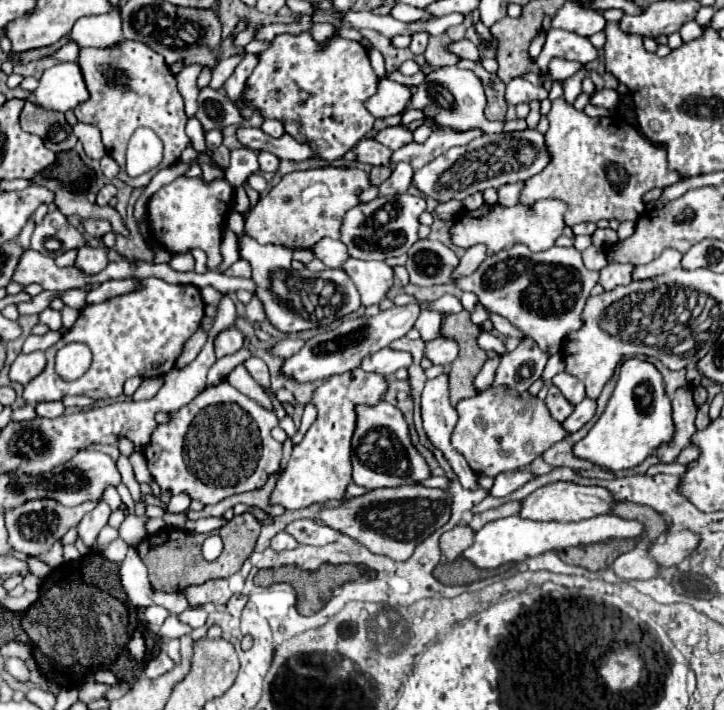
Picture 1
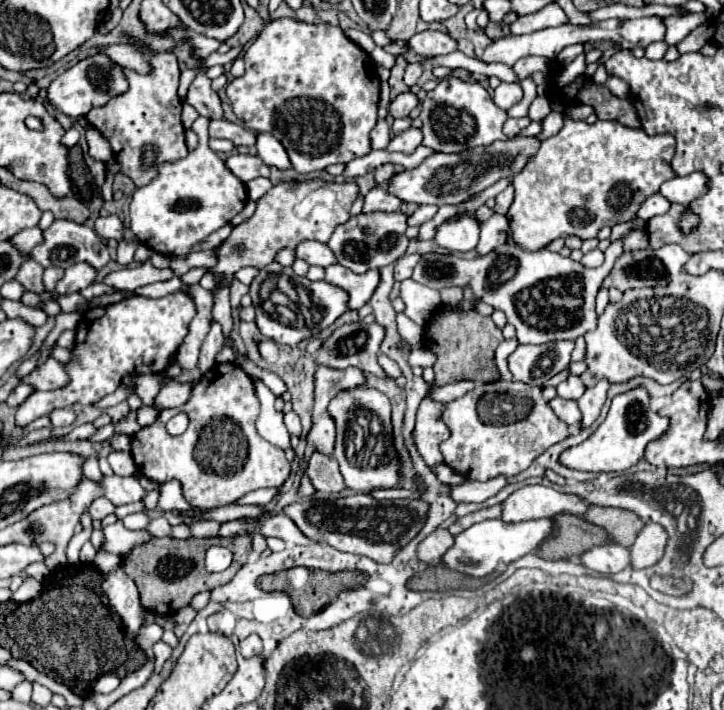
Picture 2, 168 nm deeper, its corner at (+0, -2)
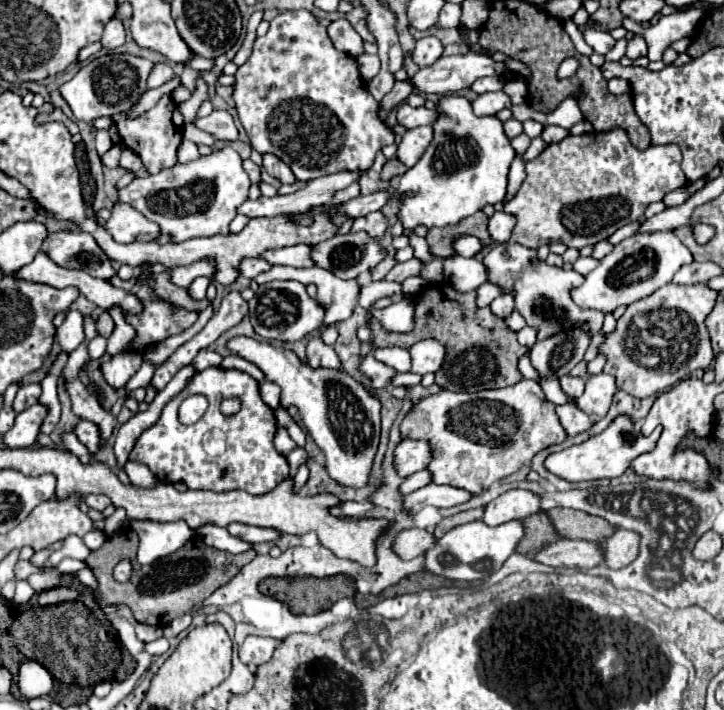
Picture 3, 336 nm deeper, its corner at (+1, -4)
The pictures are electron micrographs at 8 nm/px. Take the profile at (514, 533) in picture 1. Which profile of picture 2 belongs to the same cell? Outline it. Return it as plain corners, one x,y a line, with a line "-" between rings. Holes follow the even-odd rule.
485,520
457,534
453,546
441,556
441,562
455,572
481,578
495,570
505,568
509,562
519,560
529,552
535,552
539,544
553,532
555,532
555,526
551,520
527,520
517,524
507,524
503,520

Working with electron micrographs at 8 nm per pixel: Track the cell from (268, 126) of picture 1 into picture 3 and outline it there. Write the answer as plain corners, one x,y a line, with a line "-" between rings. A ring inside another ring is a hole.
262,154
262,168
264,168
270,176
278,178
282,184
292,184
292,182
294,182
292,170
290,170
280,158
276,158
276,156
272,156
272,154

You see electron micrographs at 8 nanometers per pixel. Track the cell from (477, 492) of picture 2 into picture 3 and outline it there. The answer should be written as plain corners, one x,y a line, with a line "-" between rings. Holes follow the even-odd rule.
430,482
424,488
408,494
406,500
404,500
404,508
410,510
410,512
414,512
414,514
418,514
426,506
450,508
450,506
456,506
456,504
464,504
470,498
474,498
474,494
468,492
468,490
464,490
464,488

